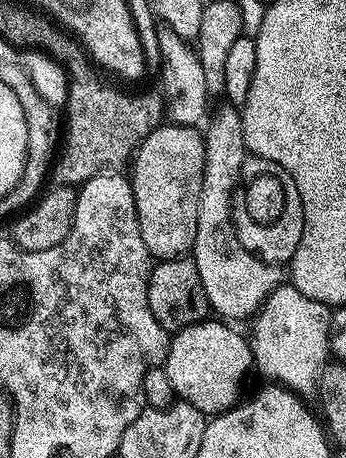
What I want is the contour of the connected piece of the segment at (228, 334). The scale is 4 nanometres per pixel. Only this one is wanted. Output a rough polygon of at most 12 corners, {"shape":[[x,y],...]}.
{"shape":[[226,321],[171,338],[164,372],[207,417],[239,402],[250,340]]}

